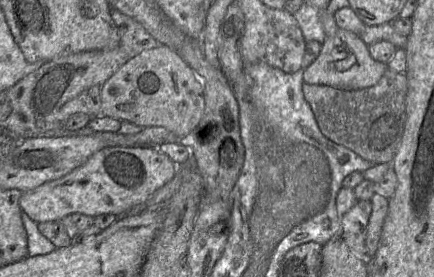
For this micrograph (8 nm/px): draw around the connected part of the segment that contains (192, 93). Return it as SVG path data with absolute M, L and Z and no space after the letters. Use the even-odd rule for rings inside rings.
M164 45L145 50L123 64L101 85L100 95L102 116L131 122L140 127L164 127L177 139L185 137L196 128L205 109L202 81L177 51Z

